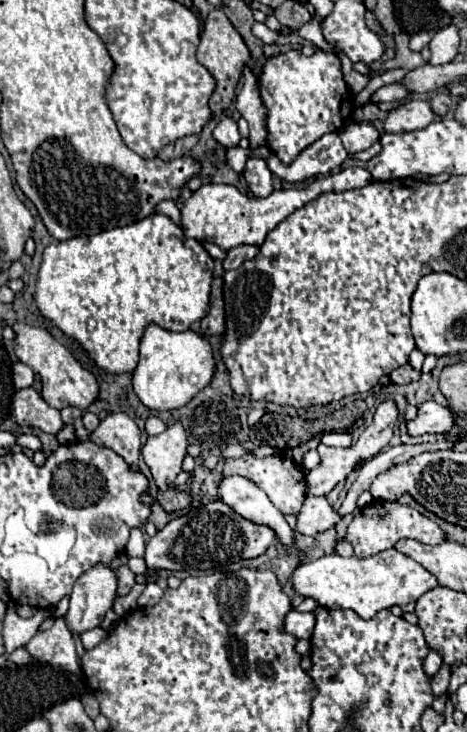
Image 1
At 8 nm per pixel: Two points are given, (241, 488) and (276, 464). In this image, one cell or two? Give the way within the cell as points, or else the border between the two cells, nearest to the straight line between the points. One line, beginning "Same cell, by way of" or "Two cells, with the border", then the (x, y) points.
Two cells, with the border (221, 478), (241, 476), (249, 479), (249, 481), (255, 483), (257, 487), (260, 487), (267, 493), (275, 507), (285, 516)

